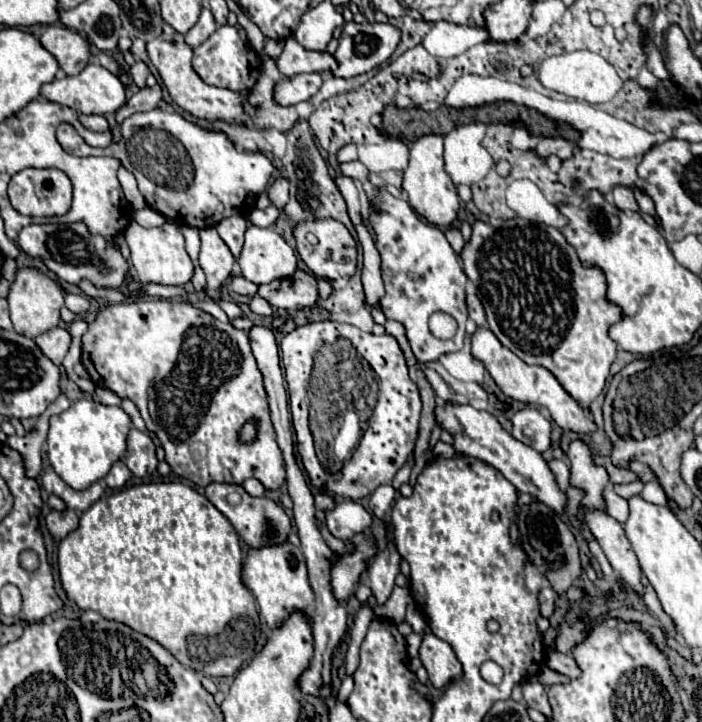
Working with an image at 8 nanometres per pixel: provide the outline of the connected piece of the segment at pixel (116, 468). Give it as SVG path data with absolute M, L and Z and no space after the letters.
M115 462L113 464L113 468L109 470L109 474L105 476L105 482L107 482L107 486L109 488L123 488L127 482L129 482L129 478L131 478L131 472L129 472L129 468L125 466L125 462Z

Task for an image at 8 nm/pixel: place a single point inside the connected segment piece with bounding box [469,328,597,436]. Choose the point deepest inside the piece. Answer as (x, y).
(531, 384)

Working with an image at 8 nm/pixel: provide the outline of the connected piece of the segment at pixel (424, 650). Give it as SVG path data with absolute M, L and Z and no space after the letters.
M431 632L425 634L425 638L423 638L419 658L429 672L431 684L437 690L443 690L445 682L449 682L449 678L457 678L457 674L461 674L461 664L457 662L453 648Z

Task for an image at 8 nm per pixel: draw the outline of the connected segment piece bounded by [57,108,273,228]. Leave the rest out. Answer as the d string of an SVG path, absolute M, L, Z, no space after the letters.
M159 108L149 112L139 112L123 120L121 124L123 140L119 144L111 144L107 148L95 148L89 146L73 126L63 122L57 128L57 142L61 148L69 154L78 157L87 156L113 156L121 160L121 164L137 178L139 192L145 196L147 206L163 214L165 218L171 218L177 224L187 224L195 228L211 228L217 226L223 218L229 216L245 216L255 208L255 200L261 192L267 190L269 178L273 174L271 160L261 152L239 152L229 136L225 132L217 130L205 130L197 126L195 122L185 120L177 112L163 112Z

